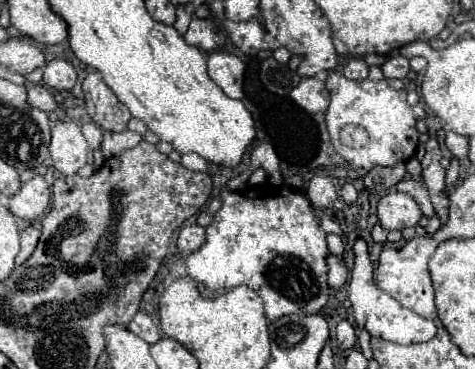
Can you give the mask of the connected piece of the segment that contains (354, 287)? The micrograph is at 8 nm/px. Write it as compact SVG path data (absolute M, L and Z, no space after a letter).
M357 237L353 243L353 253L355 253L355 265L351 271L351 281L349 281L349 299L353 305L353 315L355 321L361 329L367 329L371 337L379 337L385 341L393 341L399 345L411 345L411 343L423 343L433 339L437 333L437 327L433 321L409 311L401 303L397 303L391 295L383 293L375 279L373 279L373 263L369 259L369 245L363 237Z

